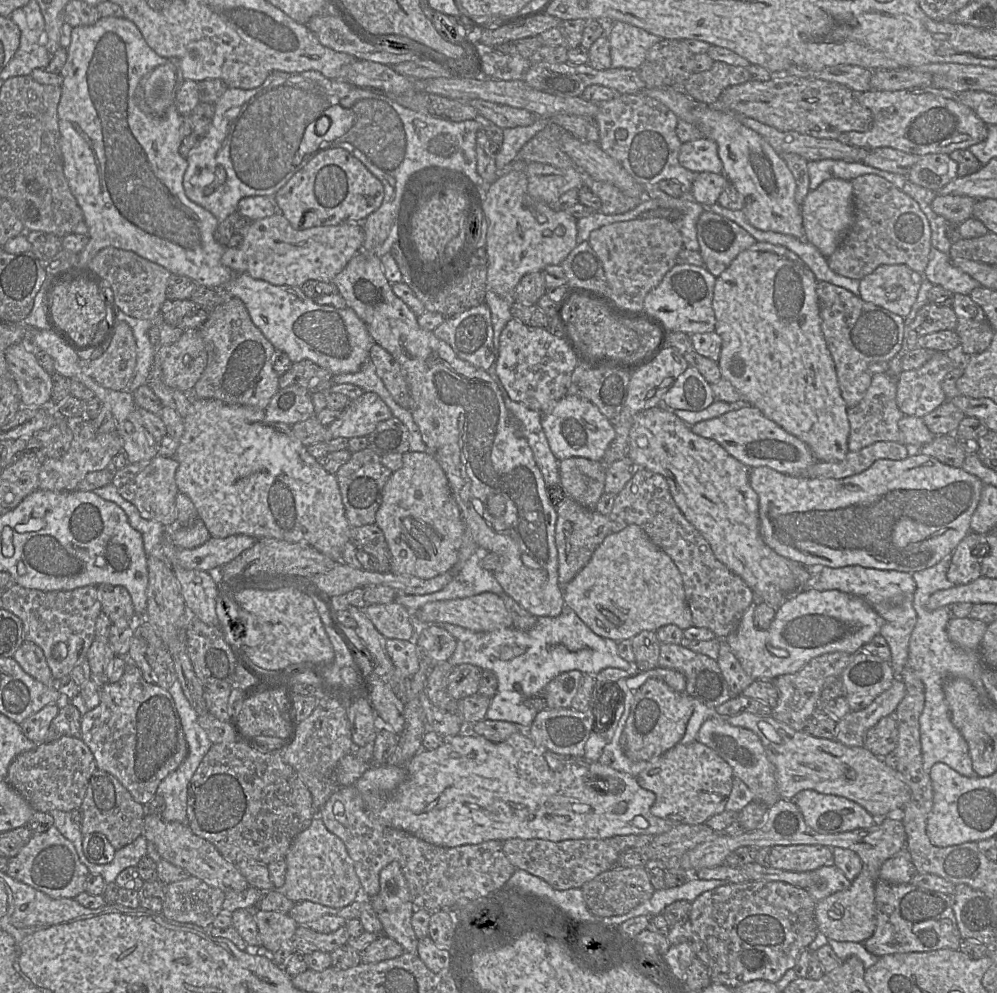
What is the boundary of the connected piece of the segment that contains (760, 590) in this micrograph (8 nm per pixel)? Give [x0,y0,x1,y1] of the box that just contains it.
[628,405,818,608]

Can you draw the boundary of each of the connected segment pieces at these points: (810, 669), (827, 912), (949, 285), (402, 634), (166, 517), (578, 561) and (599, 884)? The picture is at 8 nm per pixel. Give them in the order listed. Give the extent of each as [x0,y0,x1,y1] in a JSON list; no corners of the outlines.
[[771,652,852,731],[815,867,876,944],[923,247,981,295],[365,602,415,640],[112,455,179,529],[555,496,611,588],[581,864,655,917]]

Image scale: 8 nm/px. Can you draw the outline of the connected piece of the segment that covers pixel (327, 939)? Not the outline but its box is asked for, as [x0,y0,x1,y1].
[292,925,350,955]

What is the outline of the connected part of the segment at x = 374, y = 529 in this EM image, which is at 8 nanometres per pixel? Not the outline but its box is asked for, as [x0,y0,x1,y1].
[350,524,392,572]

